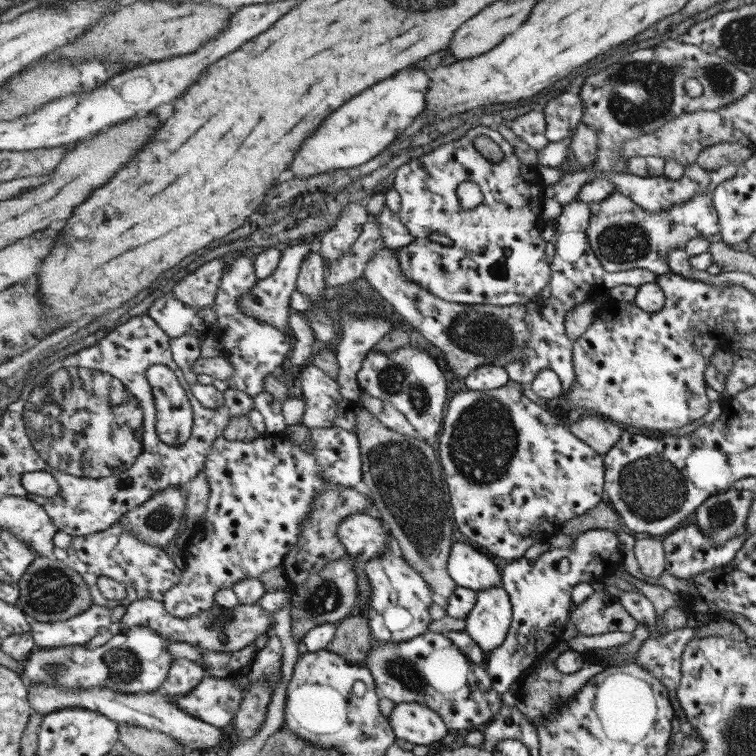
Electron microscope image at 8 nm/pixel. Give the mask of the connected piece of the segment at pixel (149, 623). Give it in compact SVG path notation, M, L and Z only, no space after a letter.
M141 599L131 603L115 630L121 632L133 627L151 627L158 630L161 636L171 641L181 641L197 645L204 650L214 652L238 652L254 642L257 636L268 634L274 617L271 617L260 601L255 603L239 603L233 608L213 605L211 609L201 611L191 617L181 618L169 614L159 601Z

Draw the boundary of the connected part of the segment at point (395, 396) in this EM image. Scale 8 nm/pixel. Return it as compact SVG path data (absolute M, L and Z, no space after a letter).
M403 346L392 353L372 350L358 373L358 382L365 394L381 398L403 412L422 439L437 437L441 432L443 418L446 418L443 410L449 400L449 386L437 358L429 352L410 346Z

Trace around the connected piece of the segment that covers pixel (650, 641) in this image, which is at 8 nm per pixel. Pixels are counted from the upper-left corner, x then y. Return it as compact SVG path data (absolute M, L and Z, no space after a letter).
M685 625L668 631L661 638L645 638L642 648L629 663L643 667L667 688L676 689L680 680L680 655L695 630L696 627Z

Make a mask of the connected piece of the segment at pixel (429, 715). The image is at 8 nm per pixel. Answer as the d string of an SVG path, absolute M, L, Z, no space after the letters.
M419 702L397 703L389 720L398 738L413 745L428 746L449 732L443 717Z

